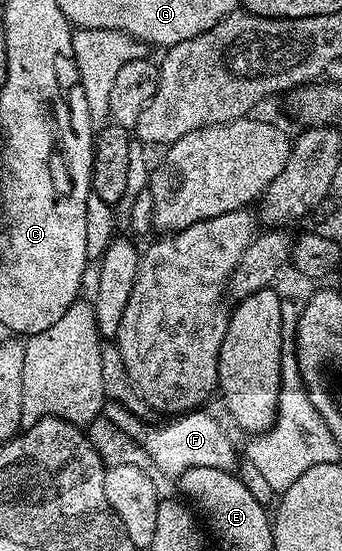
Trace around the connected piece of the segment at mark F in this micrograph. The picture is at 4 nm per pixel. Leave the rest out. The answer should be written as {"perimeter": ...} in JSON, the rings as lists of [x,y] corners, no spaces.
{"perimeter":[[[107,402],[103,405],[101,416],[113,422],[118,429],[123,430],[125,434],[129,434],[131,438],[145,448],[152,465],[159,467],[161,471],[168,472],[172,478],[178,478],[183,472],[191,467],[217,467],[222,469],[234,469],[235,466],[235,448],[231,445],[231,440],[227,437],[227,432],[210,416],[209,413],[203,412],[207,410],[191,410],[186,414],[176,418],[171,418],[168,424],[146,424],[139,416],[131,413],[132,409],[128,405],[118,402]]]}

